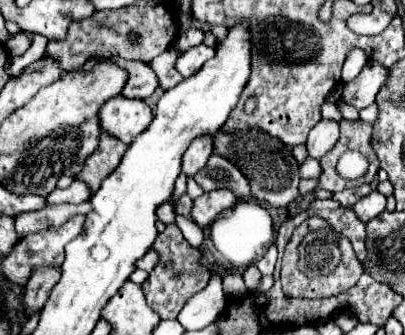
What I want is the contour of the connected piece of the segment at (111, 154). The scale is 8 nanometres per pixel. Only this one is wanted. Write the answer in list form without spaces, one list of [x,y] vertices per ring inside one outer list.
[[[101,136],[99,148],[87,158],[87,162],[77,178],[87,182],[89,188],[93,192],[97,192],[101,182],[117,168],[125,148],[127,146],[121,140],[117,140],[115,136]]]

